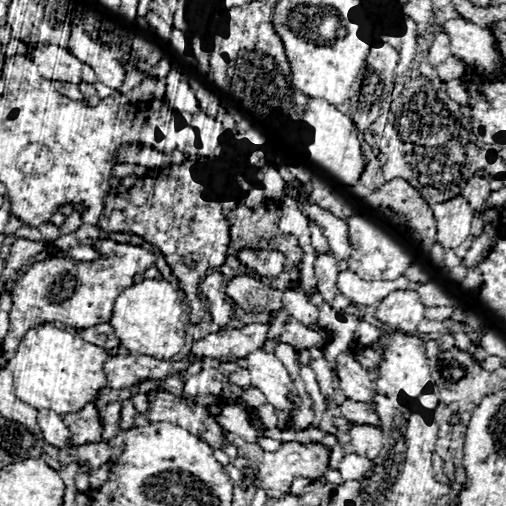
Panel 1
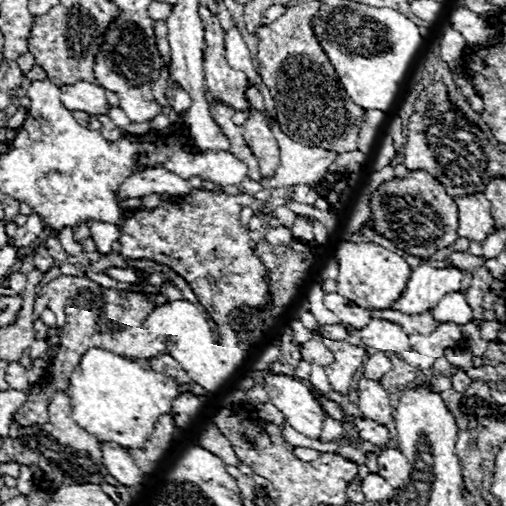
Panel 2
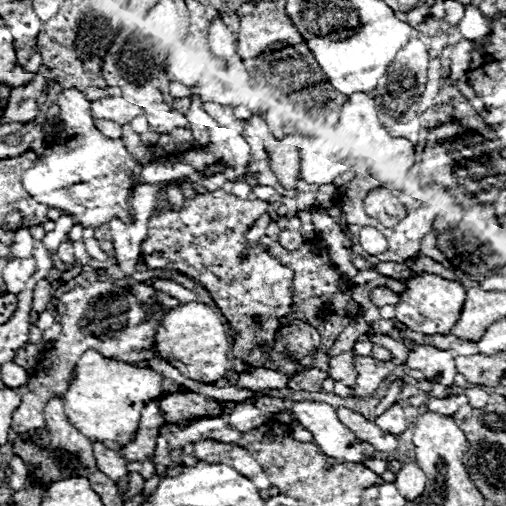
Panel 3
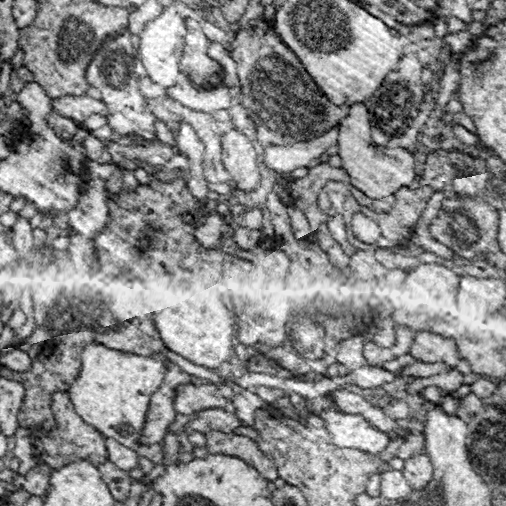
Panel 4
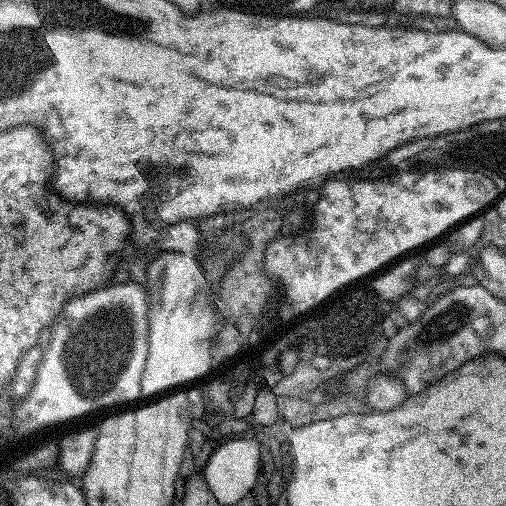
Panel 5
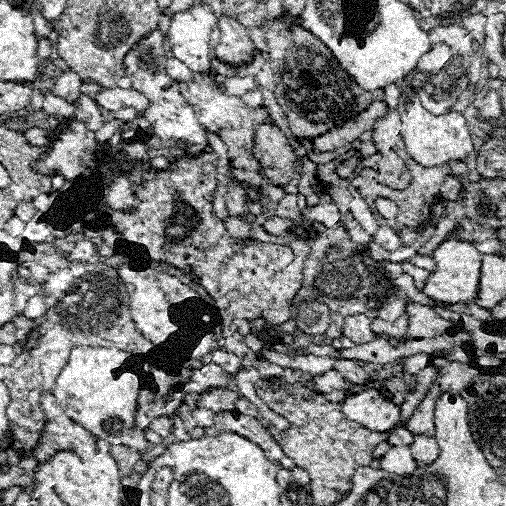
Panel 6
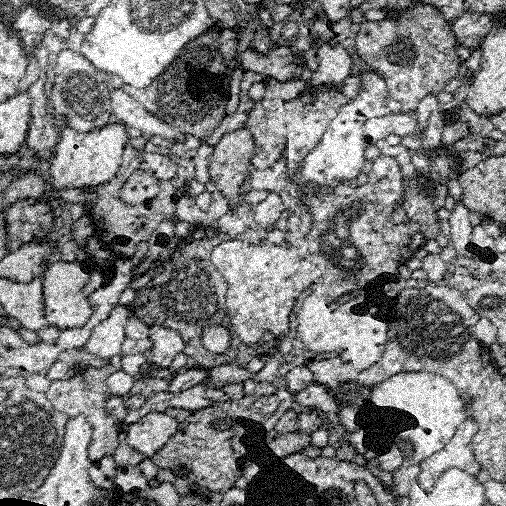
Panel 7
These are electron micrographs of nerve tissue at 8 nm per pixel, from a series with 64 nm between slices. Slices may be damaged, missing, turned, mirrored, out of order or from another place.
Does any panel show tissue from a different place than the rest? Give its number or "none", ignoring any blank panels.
5

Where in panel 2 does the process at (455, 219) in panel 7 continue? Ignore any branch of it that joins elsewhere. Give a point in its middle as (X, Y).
(44, 260)

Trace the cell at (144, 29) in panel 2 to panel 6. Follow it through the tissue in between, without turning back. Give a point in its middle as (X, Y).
(172, 118)

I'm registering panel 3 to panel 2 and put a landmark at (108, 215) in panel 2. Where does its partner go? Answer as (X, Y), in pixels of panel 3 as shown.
(131, 221)

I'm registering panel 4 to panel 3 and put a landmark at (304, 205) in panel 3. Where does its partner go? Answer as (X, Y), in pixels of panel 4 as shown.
(261, 200)

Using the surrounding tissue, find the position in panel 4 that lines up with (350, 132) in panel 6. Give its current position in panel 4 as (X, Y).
(318, 146)

